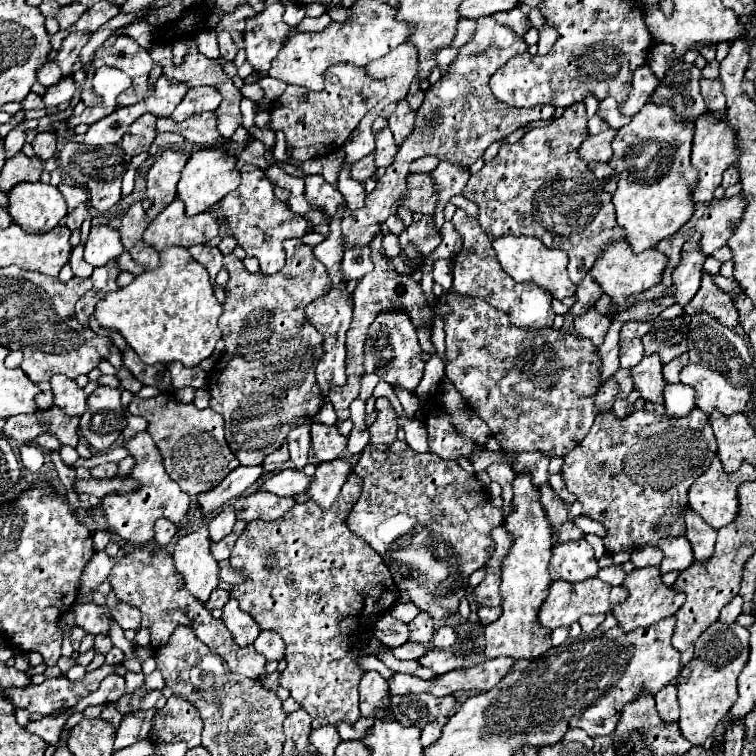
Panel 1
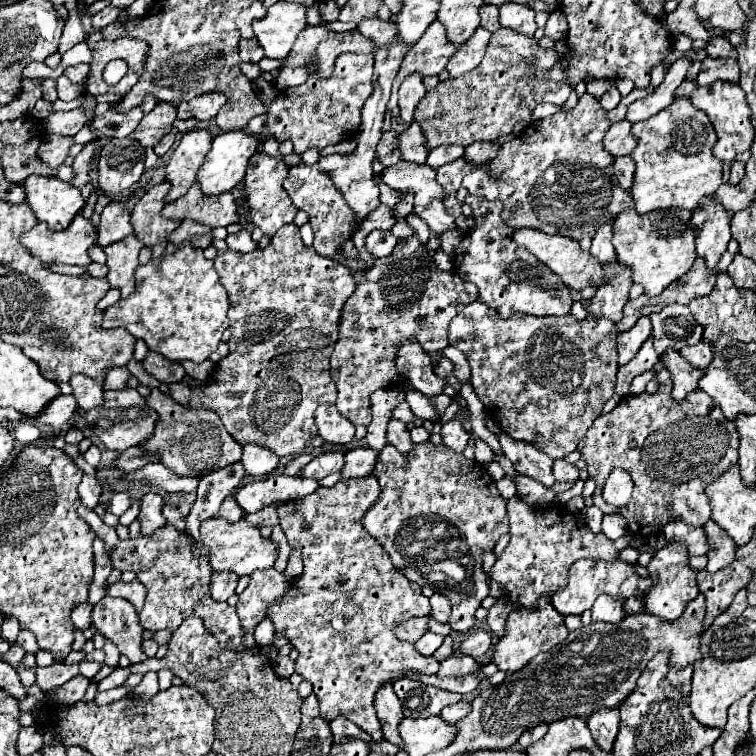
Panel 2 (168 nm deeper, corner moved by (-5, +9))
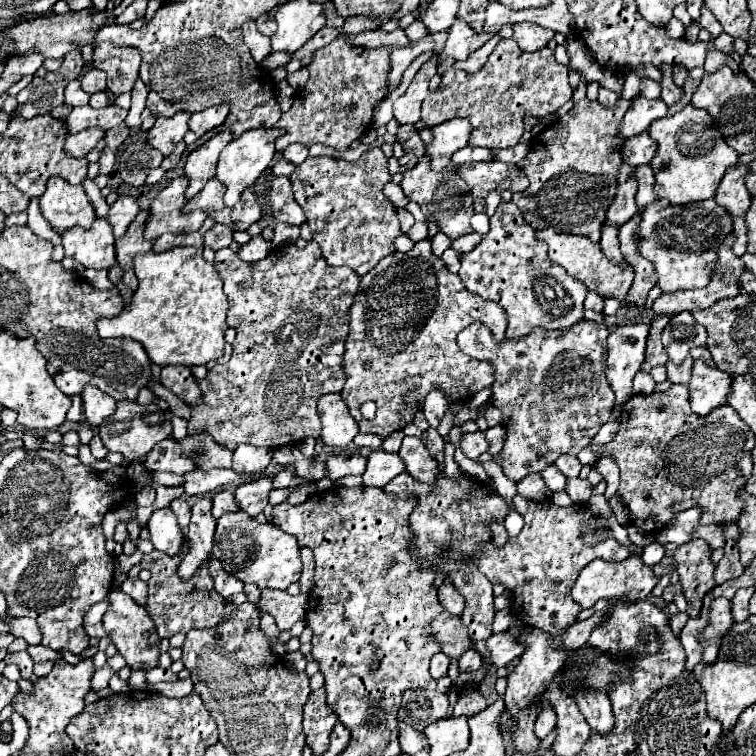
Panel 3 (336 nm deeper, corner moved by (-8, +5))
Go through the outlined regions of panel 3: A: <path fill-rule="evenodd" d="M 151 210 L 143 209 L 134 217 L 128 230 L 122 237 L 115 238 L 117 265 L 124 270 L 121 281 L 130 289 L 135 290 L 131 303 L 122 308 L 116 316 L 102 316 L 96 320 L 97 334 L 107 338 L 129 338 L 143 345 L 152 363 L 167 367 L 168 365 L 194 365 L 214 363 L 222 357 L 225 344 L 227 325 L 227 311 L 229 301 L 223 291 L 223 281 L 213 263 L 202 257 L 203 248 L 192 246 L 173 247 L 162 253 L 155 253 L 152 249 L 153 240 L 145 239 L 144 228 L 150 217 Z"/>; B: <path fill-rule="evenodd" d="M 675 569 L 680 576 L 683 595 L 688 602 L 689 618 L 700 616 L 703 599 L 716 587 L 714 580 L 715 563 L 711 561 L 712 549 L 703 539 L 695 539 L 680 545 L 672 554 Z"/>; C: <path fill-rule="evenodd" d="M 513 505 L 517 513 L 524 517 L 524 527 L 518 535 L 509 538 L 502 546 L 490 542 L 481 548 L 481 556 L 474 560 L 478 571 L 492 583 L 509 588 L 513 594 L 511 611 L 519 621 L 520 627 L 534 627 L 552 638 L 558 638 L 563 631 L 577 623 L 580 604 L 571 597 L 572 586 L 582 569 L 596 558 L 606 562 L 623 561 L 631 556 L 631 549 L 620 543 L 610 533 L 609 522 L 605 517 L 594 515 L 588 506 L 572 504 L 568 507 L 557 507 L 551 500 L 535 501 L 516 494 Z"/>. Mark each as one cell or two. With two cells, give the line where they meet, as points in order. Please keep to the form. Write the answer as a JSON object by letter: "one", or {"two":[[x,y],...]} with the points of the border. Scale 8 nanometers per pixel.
{"A":{"two":[[152,251],[139,252],[133,258],[133,269],[137,280],[136,289]]},"B":"one","C":"one"}

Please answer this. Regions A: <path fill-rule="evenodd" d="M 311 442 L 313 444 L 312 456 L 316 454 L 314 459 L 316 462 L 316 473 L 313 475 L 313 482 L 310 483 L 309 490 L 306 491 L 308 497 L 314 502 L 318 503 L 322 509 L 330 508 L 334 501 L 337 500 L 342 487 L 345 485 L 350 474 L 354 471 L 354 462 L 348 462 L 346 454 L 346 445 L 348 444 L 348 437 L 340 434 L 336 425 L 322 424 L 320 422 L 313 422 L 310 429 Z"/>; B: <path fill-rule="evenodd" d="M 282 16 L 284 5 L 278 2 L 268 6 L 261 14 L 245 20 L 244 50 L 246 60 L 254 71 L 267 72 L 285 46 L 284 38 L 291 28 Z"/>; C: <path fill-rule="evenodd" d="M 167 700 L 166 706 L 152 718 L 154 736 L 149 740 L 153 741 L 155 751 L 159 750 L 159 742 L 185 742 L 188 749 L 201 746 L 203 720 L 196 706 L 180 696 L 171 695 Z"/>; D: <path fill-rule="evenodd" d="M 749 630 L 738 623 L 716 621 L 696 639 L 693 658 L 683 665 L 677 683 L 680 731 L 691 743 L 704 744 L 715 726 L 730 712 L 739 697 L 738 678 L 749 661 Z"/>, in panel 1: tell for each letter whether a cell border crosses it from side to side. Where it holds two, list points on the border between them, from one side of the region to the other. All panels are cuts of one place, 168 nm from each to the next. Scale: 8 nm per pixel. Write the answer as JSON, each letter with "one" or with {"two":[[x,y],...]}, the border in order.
{"A":{"two":[[344,455],[329,461],[316,463]]},"B":"one","C":"one","D":"one"}

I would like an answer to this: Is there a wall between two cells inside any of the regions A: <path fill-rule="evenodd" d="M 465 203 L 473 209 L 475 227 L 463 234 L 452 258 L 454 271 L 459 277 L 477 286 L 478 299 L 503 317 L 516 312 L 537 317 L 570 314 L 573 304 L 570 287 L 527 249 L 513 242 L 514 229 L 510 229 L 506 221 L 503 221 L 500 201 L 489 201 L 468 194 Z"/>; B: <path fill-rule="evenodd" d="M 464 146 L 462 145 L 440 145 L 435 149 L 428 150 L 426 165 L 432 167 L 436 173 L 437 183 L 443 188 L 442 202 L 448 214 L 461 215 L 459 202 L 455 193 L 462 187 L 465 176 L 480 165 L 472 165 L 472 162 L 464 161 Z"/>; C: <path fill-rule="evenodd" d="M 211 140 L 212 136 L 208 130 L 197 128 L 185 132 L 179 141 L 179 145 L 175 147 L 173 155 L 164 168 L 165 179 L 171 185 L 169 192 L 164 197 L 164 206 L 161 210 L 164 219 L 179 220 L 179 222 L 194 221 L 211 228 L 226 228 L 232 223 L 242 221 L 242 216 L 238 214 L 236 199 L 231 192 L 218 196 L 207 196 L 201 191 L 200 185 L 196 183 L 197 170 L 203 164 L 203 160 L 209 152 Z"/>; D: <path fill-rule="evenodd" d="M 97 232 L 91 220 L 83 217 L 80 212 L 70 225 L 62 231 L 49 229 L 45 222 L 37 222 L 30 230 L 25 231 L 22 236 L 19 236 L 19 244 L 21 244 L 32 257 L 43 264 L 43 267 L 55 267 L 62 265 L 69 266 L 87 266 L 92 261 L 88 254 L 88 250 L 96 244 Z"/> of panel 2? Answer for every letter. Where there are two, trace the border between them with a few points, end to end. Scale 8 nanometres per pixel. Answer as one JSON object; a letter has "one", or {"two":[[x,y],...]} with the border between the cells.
{"A":"one","B":{"two":[[461,158],[459,157],[441,164],[434,169]]},"C":{"two":[[195,183],[183,194],[164,204]]},"D":"one"}

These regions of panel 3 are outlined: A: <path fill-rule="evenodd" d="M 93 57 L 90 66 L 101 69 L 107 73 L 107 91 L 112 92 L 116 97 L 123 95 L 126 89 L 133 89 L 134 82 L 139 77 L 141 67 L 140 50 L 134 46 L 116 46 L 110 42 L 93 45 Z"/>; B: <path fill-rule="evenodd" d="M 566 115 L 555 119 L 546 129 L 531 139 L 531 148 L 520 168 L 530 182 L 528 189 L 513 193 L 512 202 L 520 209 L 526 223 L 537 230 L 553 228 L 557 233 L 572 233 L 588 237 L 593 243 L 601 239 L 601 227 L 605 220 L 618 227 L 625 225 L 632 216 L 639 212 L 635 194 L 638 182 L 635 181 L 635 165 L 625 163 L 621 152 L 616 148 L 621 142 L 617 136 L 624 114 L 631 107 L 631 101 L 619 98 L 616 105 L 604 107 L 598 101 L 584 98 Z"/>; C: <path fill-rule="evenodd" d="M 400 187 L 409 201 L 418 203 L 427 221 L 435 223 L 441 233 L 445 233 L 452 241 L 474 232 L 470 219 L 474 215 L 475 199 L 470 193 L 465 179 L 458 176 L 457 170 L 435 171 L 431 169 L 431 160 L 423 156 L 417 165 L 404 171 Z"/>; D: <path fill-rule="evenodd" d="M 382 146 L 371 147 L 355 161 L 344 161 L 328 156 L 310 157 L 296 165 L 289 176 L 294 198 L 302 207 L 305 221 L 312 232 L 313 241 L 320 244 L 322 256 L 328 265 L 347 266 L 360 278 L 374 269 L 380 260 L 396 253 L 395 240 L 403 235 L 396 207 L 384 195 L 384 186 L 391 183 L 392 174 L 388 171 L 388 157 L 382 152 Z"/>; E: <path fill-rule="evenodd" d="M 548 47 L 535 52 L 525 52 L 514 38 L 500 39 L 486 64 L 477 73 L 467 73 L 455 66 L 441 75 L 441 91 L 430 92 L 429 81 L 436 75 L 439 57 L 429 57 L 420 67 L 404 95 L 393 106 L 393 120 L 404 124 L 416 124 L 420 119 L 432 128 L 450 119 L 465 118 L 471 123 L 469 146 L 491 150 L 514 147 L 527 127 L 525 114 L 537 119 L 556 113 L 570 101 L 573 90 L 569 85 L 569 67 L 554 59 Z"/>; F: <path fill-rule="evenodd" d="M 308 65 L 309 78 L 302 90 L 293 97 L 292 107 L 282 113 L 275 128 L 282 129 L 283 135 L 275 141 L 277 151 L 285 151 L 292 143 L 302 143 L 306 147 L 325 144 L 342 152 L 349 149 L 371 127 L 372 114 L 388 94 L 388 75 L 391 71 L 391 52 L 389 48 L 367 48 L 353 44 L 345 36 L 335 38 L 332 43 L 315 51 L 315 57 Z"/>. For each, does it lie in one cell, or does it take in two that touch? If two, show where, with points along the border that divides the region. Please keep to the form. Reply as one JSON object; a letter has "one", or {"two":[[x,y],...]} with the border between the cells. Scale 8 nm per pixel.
{"A":"one","B":{"two":[[622,159],[616,175],[616,192],[606,209],[605,219]]},"C":"one","D":"one","E":{"two":[[430,92],[421,104],[421,118]]},"F":"one"}

